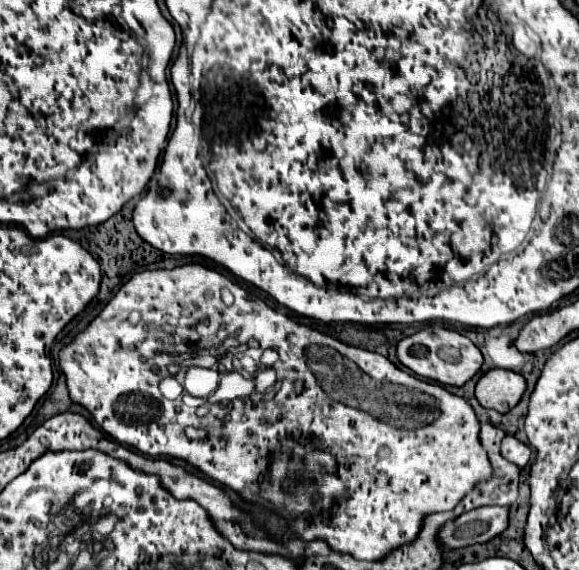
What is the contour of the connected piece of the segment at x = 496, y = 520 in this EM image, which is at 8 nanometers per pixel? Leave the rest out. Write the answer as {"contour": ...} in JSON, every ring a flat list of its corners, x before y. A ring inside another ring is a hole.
{"contour":[[478,507,458,517,458,521,442,527,440,543,450,549,488,543,490,539,506,531,508,521,510,521,508,507]]}

